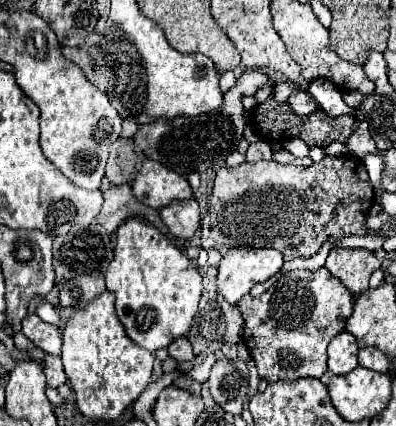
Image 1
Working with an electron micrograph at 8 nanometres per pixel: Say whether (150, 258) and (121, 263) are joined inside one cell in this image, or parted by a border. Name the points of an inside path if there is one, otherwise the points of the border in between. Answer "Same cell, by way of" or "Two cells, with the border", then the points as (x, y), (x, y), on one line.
Same cell, by way of (135, 259)

